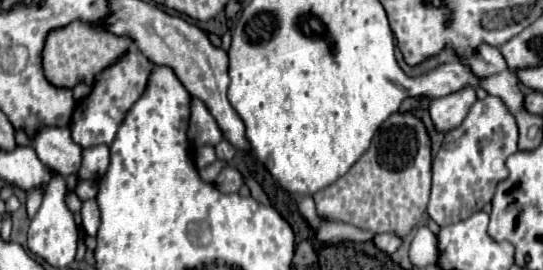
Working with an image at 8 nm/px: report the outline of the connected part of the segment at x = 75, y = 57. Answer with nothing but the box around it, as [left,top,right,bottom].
[41,20,131,88]

